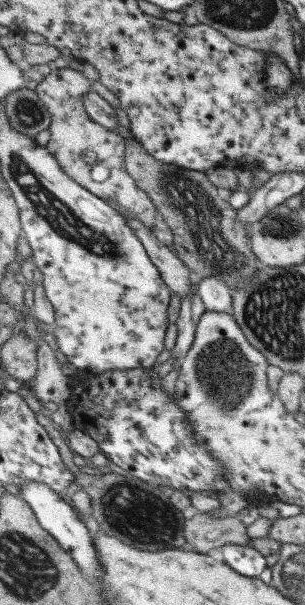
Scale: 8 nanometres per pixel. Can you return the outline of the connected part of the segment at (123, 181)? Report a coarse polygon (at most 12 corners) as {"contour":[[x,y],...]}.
{"contour":[[51,68],[34,91],[46,149],[164,245],[174,230],[127,171],[127,139],[89,117],[90,79]]}

